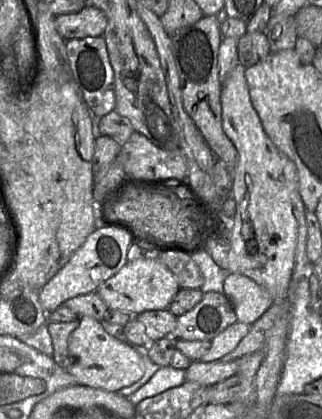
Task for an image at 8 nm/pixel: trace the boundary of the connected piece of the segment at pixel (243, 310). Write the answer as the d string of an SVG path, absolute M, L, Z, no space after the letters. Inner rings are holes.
M239 273L226 274L223 293L233 306L237 322L250 326L273 304L272 297L265 289Z

